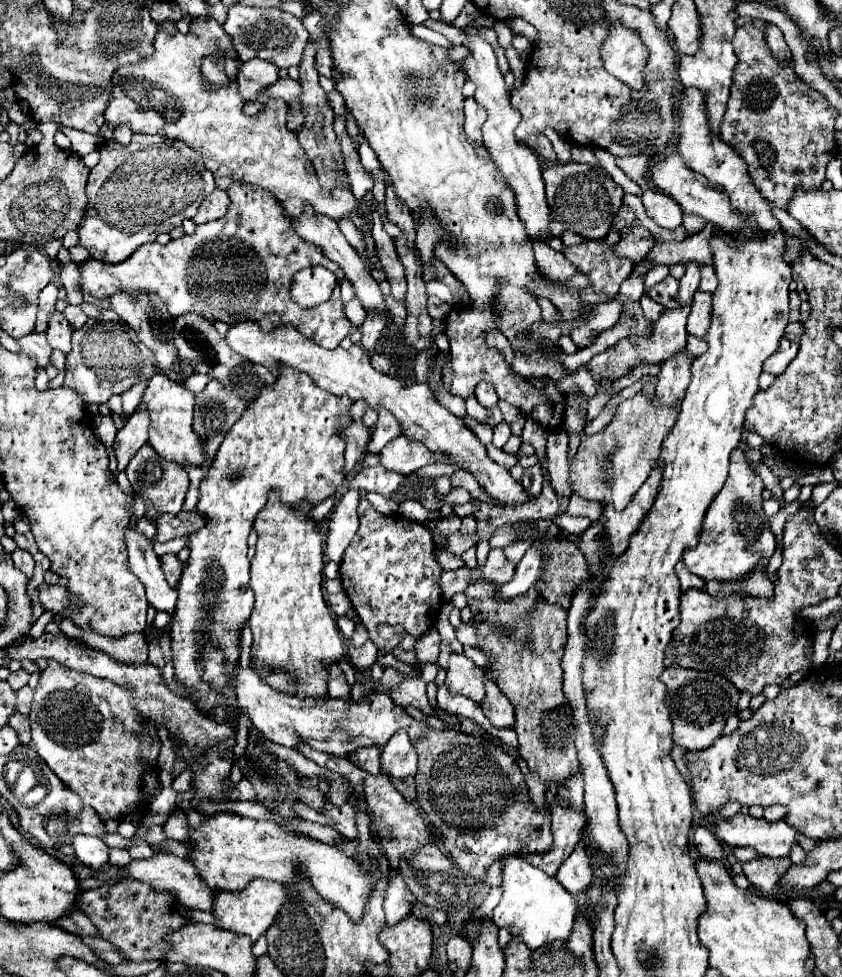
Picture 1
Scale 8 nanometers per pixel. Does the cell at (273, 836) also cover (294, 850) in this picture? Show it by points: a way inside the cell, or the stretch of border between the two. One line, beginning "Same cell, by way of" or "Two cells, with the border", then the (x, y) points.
Same cell, by way of (283, 841)

